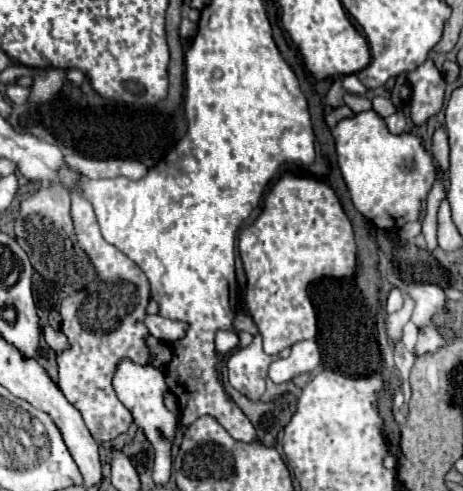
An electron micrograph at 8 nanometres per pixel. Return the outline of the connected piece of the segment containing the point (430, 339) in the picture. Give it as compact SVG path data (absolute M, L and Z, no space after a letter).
M424 326L424 328L420 330L420 334L418 334L416 352L418 352L418 356L422 356L422 354L426 354L426 352L438 350L438 348L444 346L444 344L446 344L446 340L444 340L444 336L440 334L438 328L434 328L434 326Z

